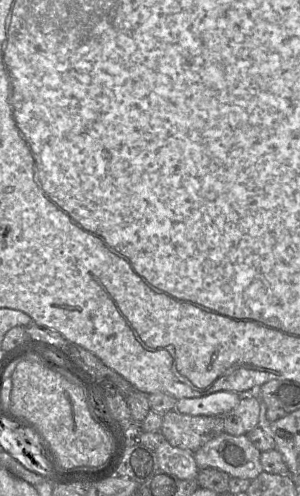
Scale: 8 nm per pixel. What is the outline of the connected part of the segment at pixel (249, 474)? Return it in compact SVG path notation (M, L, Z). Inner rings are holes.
M222 432L194 451L194 458L198 468L216 468L226 472L230 477L253 480L263 471L260 462L261 453L246 434L235 436Z

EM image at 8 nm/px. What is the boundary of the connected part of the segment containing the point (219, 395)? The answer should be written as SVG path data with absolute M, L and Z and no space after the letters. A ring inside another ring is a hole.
M217 391L200 397L177 399L175 409L188 415L224 416L239 401L238 393Z

